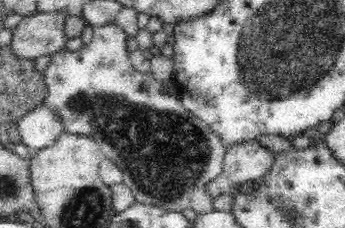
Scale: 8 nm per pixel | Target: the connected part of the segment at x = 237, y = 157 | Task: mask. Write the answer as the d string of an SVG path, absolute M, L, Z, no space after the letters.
M246 141L230 145L223 158L220 176L209 184L212 200L222 193L230 193L231 187L248 181L257 181L273 164L275 154L258 141Z

